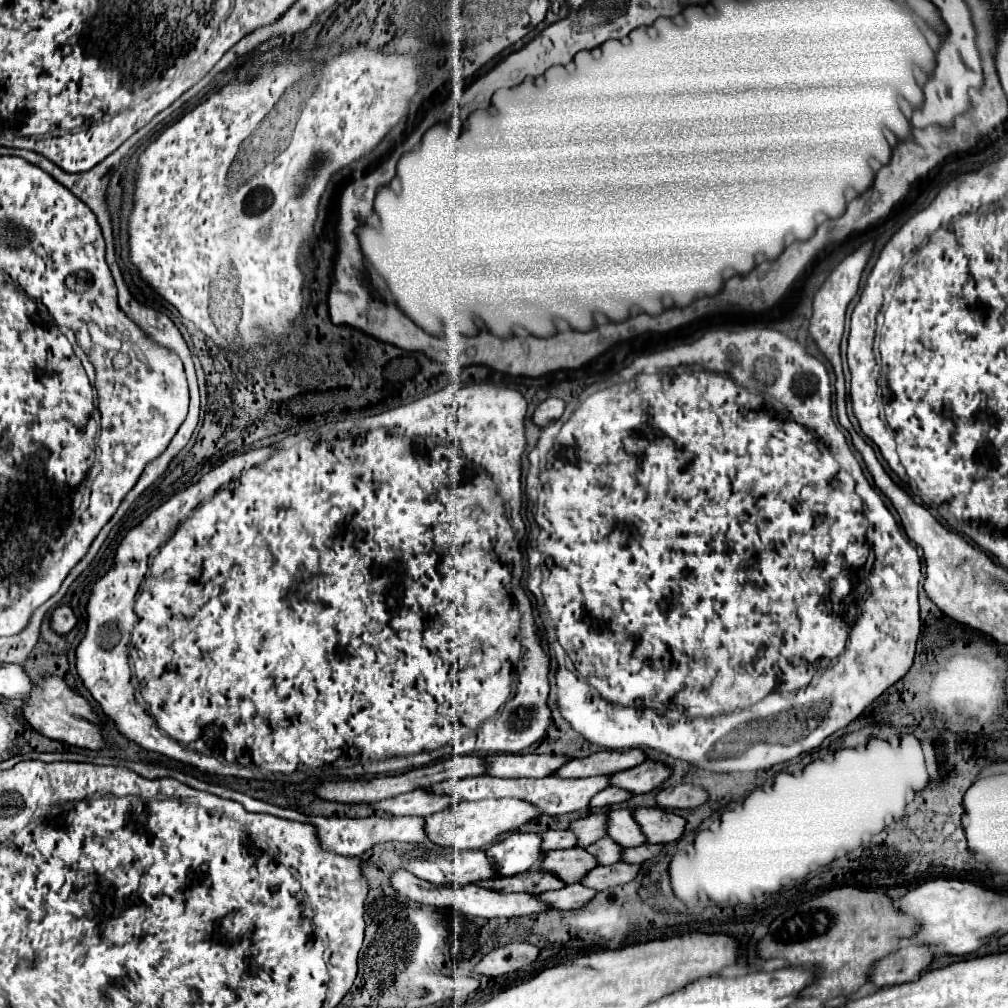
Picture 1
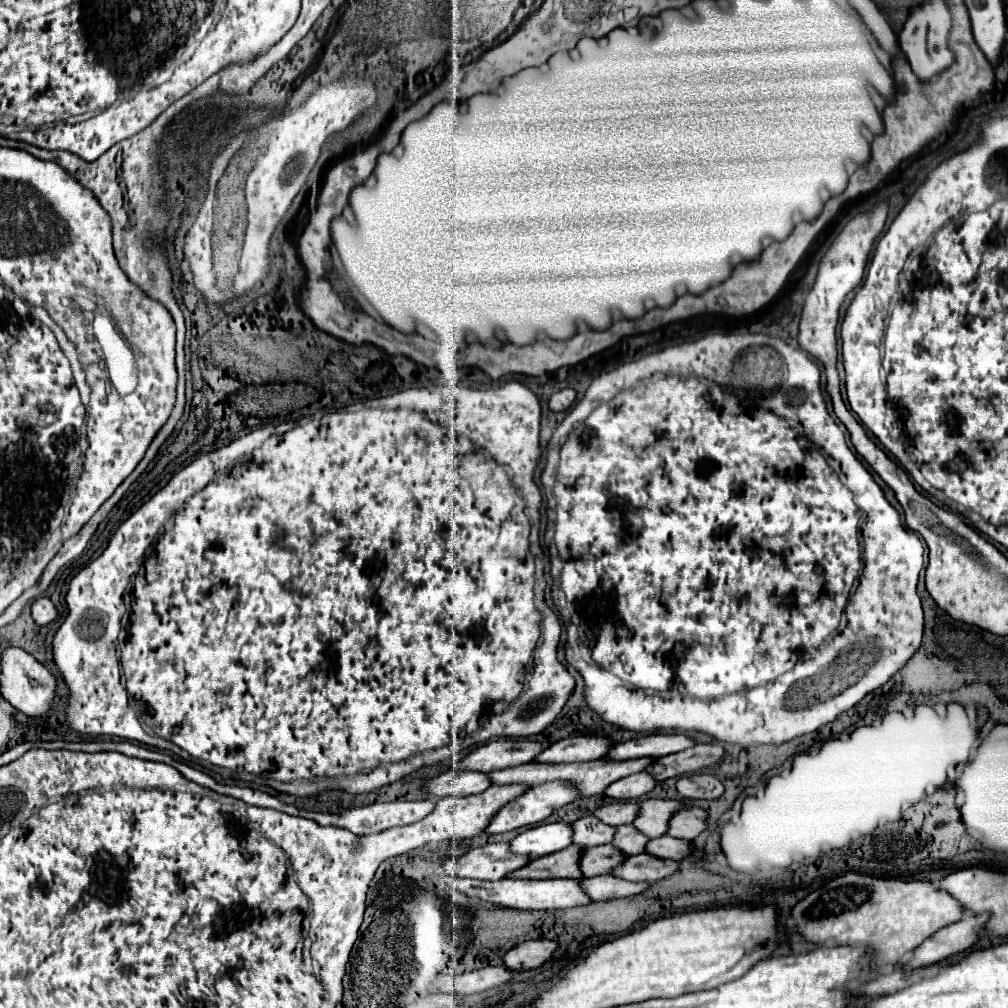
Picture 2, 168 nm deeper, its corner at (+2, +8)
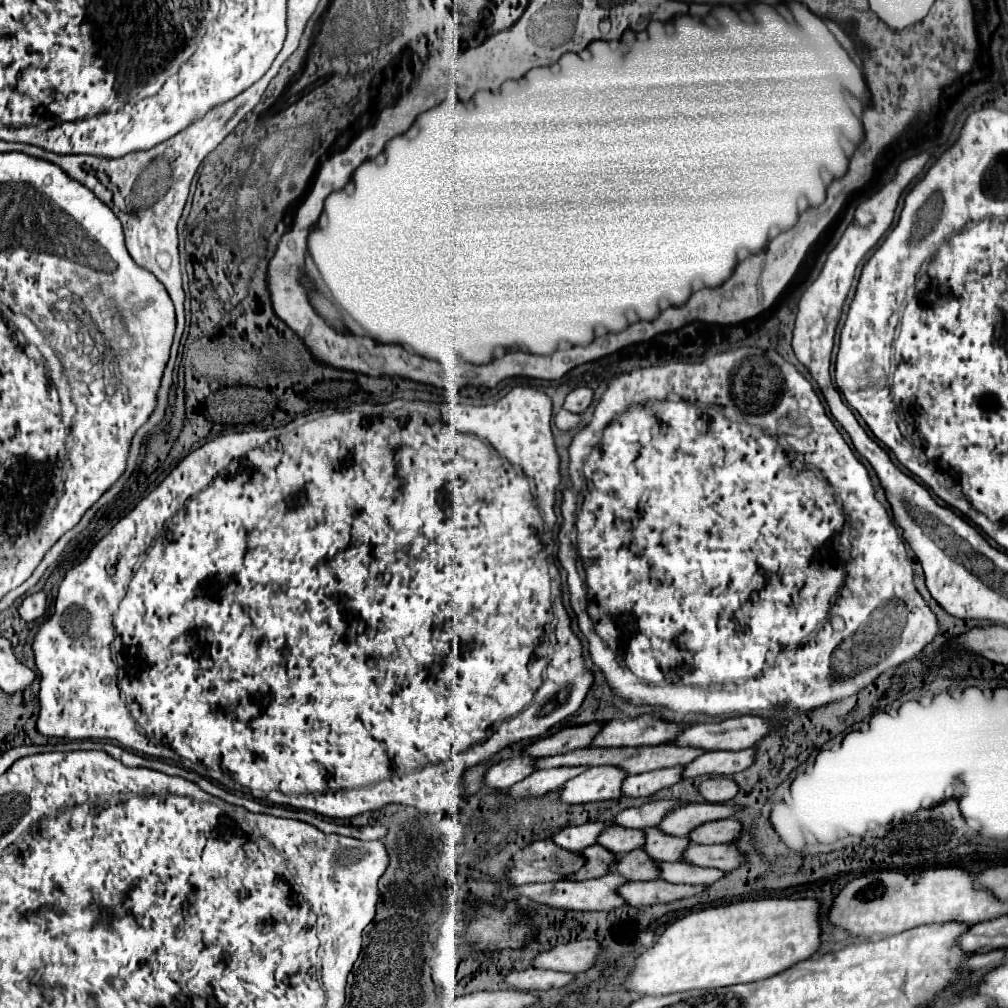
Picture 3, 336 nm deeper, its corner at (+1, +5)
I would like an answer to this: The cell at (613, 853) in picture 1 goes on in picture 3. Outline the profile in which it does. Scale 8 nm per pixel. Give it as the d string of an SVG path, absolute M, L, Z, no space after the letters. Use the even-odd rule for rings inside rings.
M647 828L645 832L645 852L657 862L681 862L681 852L689 844L689 838L667 836L657 828Z

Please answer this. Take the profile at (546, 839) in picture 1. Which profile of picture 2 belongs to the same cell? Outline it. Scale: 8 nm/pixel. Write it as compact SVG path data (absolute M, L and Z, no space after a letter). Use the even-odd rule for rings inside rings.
M594 815L578 819L576 823L572 823L572 829L574 829L574 843L580 843L584 847L612 843L614 833L616 833L616 827L602 823Z

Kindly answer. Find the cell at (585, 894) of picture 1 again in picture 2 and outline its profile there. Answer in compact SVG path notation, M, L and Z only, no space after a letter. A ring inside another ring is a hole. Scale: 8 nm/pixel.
M614 875L582 879L582 885L584 885L586 893L592 897L592 901L610 901L610 899L618 899L618 897L632 897L632 895L644 893L652 887L652 883L648 883L648 881L632 883L632 881L614 877Z

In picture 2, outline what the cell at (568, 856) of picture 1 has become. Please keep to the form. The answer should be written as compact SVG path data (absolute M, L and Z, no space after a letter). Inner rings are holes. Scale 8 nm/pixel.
M602 845L602 847L586 847L582 857L582 873L584 877L596 877L596 875L608 875L616 867L620 867L628 855L624 855L614 845Z

